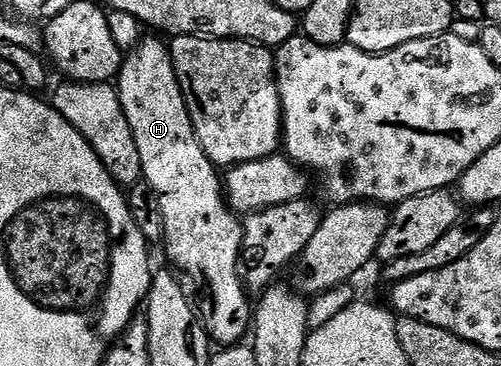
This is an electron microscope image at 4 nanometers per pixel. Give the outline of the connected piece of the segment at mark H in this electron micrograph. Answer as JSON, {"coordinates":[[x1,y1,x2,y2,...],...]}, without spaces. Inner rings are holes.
{"coordinates":[[143,36,134,46,122,62,122,69,116,78,116,90,128,126,131,127,132,139,136,141,136,148,140,153,145,184,152,187,160,203,160,215,164,215,164,246,166,245,166,253,170,256,169,264,189,282,192,289,194,284,198,316,202,318,202,325,211,342,218,347,239,344,245,338,242,336,245,333,247,336,252,329,252,299,240,272,242,221,239,214,226,202,224,181,219,170,208,159,204,147,200,147,196,139,186,100,176,79,174,58,170,55,169,44,161,36]]}

